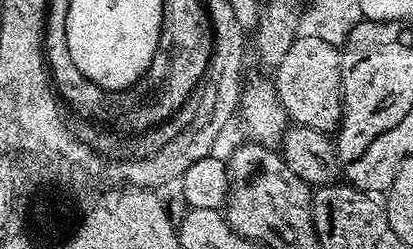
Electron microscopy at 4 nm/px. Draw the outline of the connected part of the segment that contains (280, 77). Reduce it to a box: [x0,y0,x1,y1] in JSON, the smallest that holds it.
[274,35,344,135]

